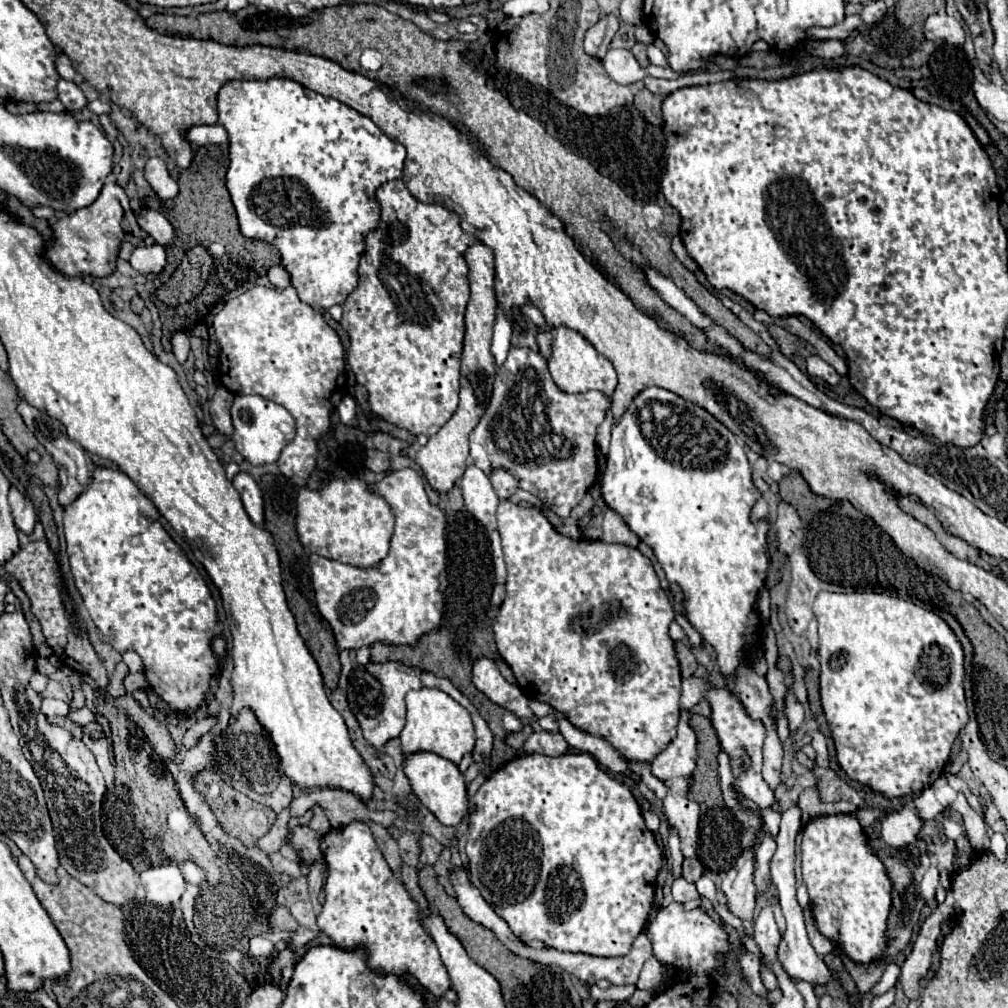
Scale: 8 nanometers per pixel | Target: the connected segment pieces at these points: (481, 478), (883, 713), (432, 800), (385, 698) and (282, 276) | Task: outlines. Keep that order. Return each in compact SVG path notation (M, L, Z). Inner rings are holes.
M469 465L465 469L465 475L461 477L461 489L463 489L467 511L485 527L490 540L496 583L504 584L507 571L501 538L497 529L497 517L495 517L499 497L495 495L489 477L483 471L479 471L475 465Z
M837 587L837 592L821 591L813 605L815 617L819 621L819 659L821 659L821 705L831 729L831 737L837 751L839 767L861 785L871 787L873 791L885 795L887 799L915 795L927 787L933 785L933 781L943 773L945 763L949 761L951 747L959 735L959 731L965 727L969 713L967 713L967 701L965 701L965 657L963 647L953 633L953 629L933 611L927 611L922 606L916 605L911 598L903 599L884 592L874 592L873 589L855 590L852 587Z
M427 751L409 755L405 759L405 775L411 781L411 787L413 787L413 793L417 795L417 799L439 819L441 825L457 827L465 817L469 817L473 807L471 807L465 777L459 771L459 767L455 763L451 763L449 759L443 759L435 753L427 753Z
M393 661L379 663L379 665L367 663L351 671L347 683L347 701L369 745L373 745L375 749L383 749L387 741L401 735L405 727L405 695L407 691L421 689L421 687L423 685L419 679L419 671L403 663L393 663Z
M281 265L271 267L271 269L269 269L269 273L267 273L267 277L269 277L271 285L273 285L273 287L277 287L277 289L285 289L285 287L289 285L289 275L285 273L285 269L283 269Z

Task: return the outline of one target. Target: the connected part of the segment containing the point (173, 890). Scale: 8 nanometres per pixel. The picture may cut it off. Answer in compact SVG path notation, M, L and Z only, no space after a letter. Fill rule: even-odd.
M161 865L161 867L151 867L143 871L141 875L141 885L147 891L147 901L155 905L171 905L181 899L185 893L185 879L179 871L177 865Z

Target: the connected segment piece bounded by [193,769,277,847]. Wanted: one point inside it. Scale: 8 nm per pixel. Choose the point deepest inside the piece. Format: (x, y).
(240, 817)

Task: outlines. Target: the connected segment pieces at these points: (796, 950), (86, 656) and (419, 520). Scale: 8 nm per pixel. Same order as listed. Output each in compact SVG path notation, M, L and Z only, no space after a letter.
M785 899L785 919L787 929L779 943L779 961L785 971L793 979L807 981L813 987L827 985L833 979L833 973L809 943L797 899Z
M47 541L27 543L25 547L21 547L21 551L11 561L5 563L5 569L21 583L23 591L31 599L31 611L39 619L49 647L53 649L57 659L63 661L61 665L71 667L73 671L77 671L81 675L89 675L101 689L105 689L107 683L109 683L109 677L107 677L107 671L105 671L99 655L91 647L91 643L87 639L87 633L77 635L73 631L73 627L69 625L69 619L67 619L65 607L63 607L63 597L61 597L61 591L57 587L57 561L55 561L55 555L49 549Z
M401 469L389 473L383 481L375 483L373 487L379 495L387 499L395 513L395 533L391 539L387 559L383 559L379 567L359 569L319 555L309 557L317 609L333 627L337 647L341 651L357 651L361 647L371 647L377 641L385 645L415 645L425 633L439 627L441 613L445 607L445 599L439 591L439 573L445 569L445 515L439 507L429 503L423 477L415 469Z

